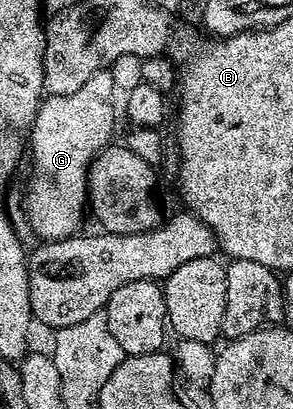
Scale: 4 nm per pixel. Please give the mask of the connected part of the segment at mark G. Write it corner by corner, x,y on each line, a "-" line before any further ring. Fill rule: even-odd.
113,71
92,74
80,90
59,96
47,95
38,105
38,113
28,137
28,156
34,159
34,173
26,188
26,220
39,239
63,240
79,235
82,215
88,212
88,189
86,178
90,175
90,163
95,156
115,139
114,136
114,87

